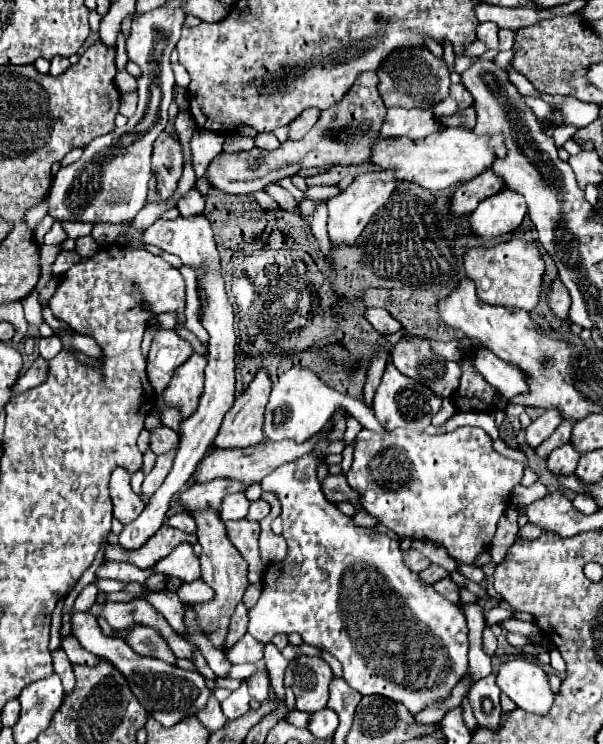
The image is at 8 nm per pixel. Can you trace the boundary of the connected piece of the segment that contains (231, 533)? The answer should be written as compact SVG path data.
M237 520L237 522L227 522L227 538L231 544L239 550L239 554L247 560L249 564L249 584L259 584L265 564L261 562L259 556L259 524L249 522L249 520Z

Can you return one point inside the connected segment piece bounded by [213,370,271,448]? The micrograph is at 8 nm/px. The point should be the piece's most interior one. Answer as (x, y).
(242, 427)

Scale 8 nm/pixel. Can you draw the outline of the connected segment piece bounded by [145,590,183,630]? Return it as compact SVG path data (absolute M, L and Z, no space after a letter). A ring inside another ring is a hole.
M171 590L153 592L151 596L145 596L145 600L151 606L155 606L155 610L159 614L165 616L165 620L171 624L173 630L183 630L183 606L175 592L171 592Z

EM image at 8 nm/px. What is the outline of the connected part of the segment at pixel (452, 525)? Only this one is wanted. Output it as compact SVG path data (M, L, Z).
M397 428L393 432L371 432L371 430L361 430L355 438L355 460L353 460L353 466L349 470L349 486L359 494L359 500L361 500L361 506L365 512L369 512L371 516L375 516L383 526L387 526L389 530L393 530L395 534L399 536L409 536L409 538L419 538L419 540L433 540L441 546L447 548L449 556L455 558L455 560L461 560L465 564L473 564L473 560L485 552L495 536L495 526L497 526L497 520L501 518L501 514L509 508L509 498L511 498L511 490L521 482L523 478L523 464L517 462L517 460L511 460L511 458L505 458L501 454L497 454L491 446L491 438L485 430L481 428L457 428L453 432L447 432L447 434L427 434L427 432L415 432L415 430L403 430L403 428Z

